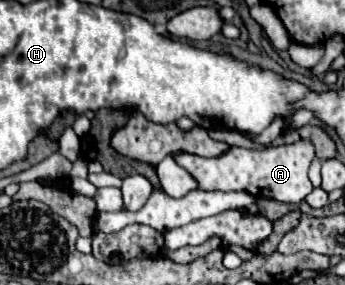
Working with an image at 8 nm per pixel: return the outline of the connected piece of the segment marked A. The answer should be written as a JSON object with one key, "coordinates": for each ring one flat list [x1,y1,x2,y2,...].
{"coordinates":[[306,140,274,146,264,150,246,150,246,148,230,148,226,154,218,158,200,158,194,154,176,154,176,162,192,174,202,190,248,190,248,194,256,198,272,198,278,202,302,202,312,192,312,182,308,178,308,166,314,160,312,144]]}

